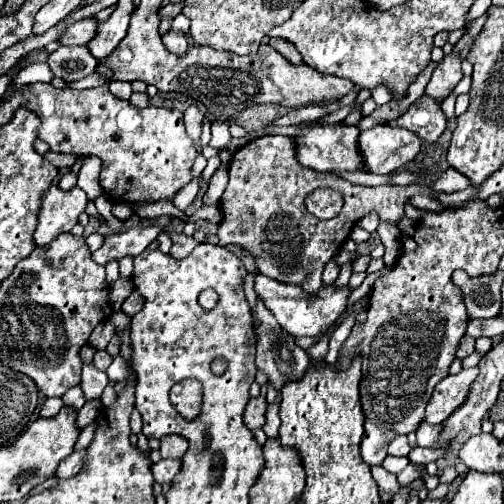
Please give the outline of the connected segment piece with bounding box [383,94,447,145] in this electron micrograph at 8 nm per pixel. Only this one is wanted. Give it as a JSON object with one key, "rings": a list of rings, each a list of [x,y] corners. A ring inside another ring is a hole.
{"rings":[[[424,94],[399,119],[385,121],[383,125],[405,127],[405,129],[417,133],[421,137],[421,141],[433,145],[439,139],[439,135],[445,131],[447,119],[445,119],[441,107],[435,101],[431,101],[431,97]]]}

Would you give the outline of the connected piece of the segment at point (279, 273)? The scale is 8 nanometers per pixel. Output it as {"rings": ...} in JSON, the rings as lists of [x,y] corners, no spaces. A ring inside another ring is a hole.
{"rings":[[[259,137],[237,149],[229,161],[229,185],[221,197],[225,221],[219,225],[217,245],[235,243],[247,249],[255,257],[259,273],[281,283],[299,285],[305,293],[315,295],[323,287],[323,267],[343,247],[351,229],[363,215],[375,211],[381,215],[381,221],[397,225],[403,215],[405,199],[419,193],[433,197],[429,191],[429,187],[421,185],[365,187],[343,181],[331,173],[317,173],[297,163],[293,137]],[[317,187],[329,187],[343,193],[345,205],[337,217],[321,221],[307,213],[303,201]]]}

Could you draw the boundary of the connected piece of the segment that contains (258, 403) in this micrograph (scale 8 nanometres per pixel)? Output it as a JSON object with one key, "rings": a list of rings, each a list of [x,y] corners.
{"rings":[[[255,397],[247,403],[245,413],[243,413],[243,421],[247,425],[247,429],[259,429],[265,423],[265,409],[267,409],[267,401],[263,397]]]}

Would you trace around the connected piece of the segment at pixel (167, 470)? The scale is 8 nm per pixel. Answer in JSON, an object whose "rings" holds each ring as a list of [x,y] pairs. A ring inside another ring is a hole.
{"rings":[[[161,459],[161,461],[153,463],[151,473],[153,473],[155,481],[171,483],[173,477],[179,473],[179,469],[181,469],[181,461],[179,459]]]}

